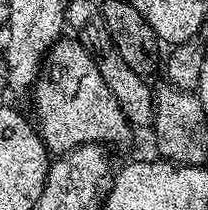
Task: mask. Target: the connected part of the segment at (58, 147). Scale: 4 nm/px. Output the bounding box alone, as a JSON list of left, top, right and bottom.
[33,37,132,156]

